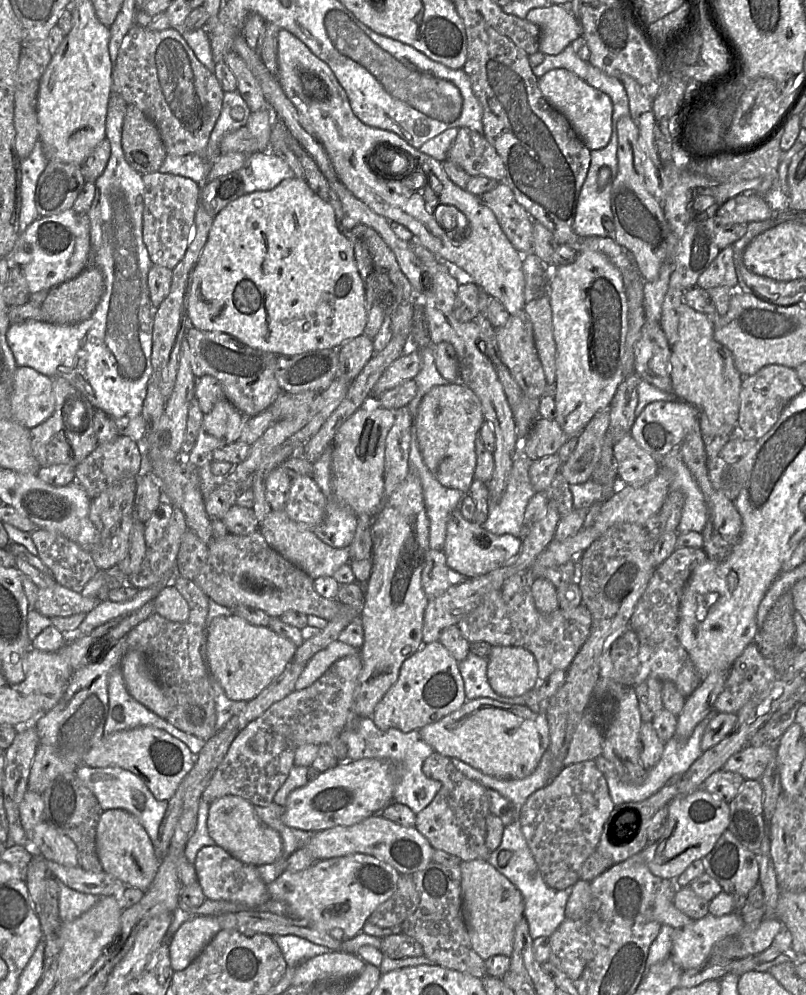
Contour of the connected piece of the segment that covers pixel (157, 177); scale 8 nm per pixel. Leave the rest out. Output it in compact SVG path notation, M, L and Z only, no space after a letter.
M158 171L143 174L142 180L144 183L143 242L154 265L173 269L183 258L192 237L200 185L190 178Z

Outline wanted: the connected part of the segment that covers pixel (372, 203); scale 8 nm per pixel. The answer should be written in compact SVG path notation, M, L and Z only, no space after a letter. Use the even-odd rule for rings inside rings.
M280 29L277 34L277 64L276 78L280 87L314 130L338 179L347 189L377 214L405 226L413 234L412 243L419 243L451 265L464 280L473 281L490 298L499 300L509 315L515 315L523 310L526 303L522 257L502 231L494 213L483 206L477 196L455 185L445 173L442 162L420 152L394 132L362 123L352 111L346 92L330 67L316 57L296 36L284 29ZM440 205L453 206L465 215L468 231L460 237L454 237L449 230L453 231L455 228L443 228L435 217L436 209Z

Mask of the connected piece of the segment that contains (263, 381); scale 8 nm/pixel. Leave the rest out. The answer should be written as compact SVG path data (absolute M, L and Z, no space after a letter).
M189 326L186 329L184 339L186 339L189 346L190 366L195 378L200 378L204 375L215 377L222 385L225 397L244 416L251 418L264 412L271 406L277 395L281 392L274 374L276 358L281 355L274 355L247 346L232 335L224 332L203 331L193 326Z

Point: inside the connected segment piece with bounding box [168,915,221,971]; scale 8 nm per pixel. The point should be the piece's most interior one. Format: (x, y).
(191, 938)

